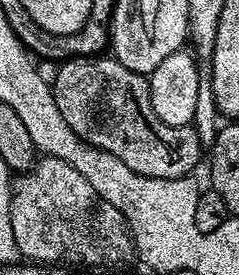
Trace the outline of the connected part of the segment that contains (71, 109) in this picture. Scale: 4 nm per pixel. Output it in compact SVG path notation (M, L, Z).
M96 56L92 58L70 58L62 61L57 67L57 75L51 82L55 104L71 124L71 132L79 136L88 146L99 148L103 152L111 152L131 172L139 172L148 178L184 178L192 175L193 169L203 162L203 146L201 150L201 138L193 131L192 125L173 127L165 124L155 114L149 99L149 78L143 74L137 74L131 68L127 68L122 62L112 56Z

